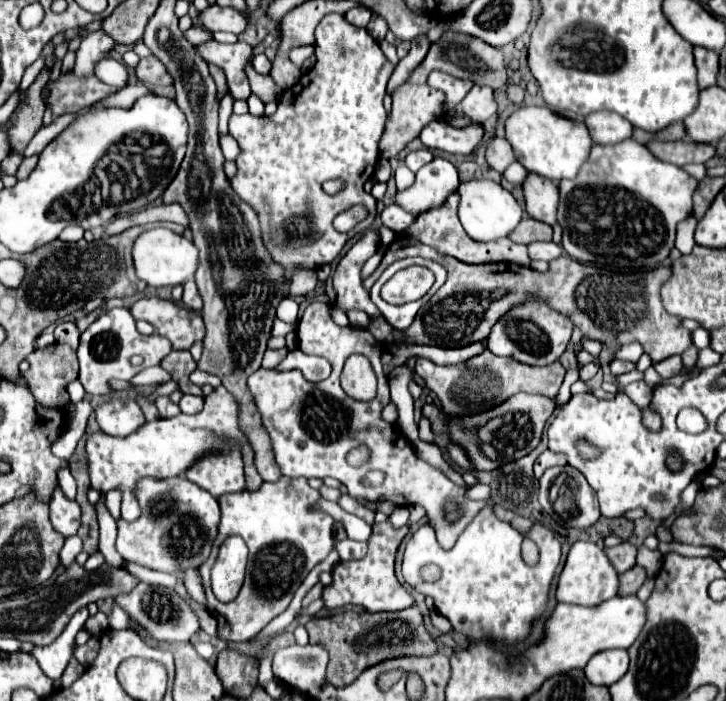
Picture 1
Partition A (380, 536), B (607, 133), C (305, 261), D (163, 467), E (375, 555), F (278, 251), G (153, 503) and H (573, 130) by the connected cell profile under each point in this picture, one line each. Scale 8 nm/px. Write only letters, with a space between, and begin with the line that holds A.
A E
B
C F
D
G
H

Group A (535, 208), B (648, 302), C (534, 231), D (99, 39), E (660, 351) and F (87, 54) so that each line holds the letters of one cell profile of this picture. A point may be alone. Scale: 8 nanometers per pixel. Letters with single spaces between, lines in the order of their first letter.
A
B E
C
D F

